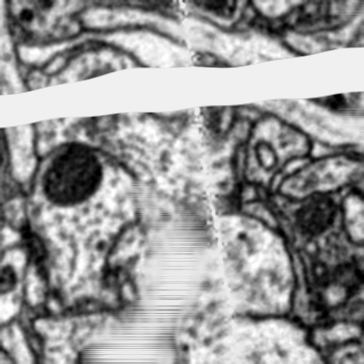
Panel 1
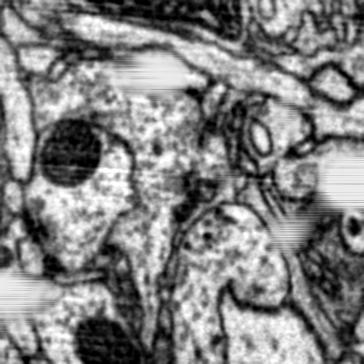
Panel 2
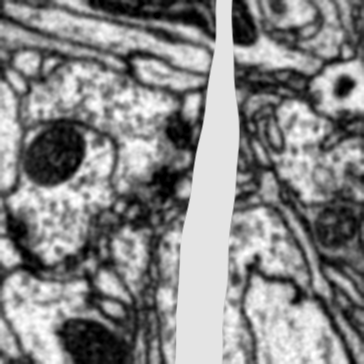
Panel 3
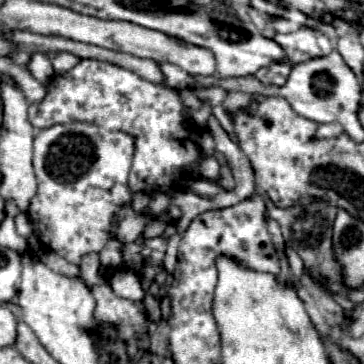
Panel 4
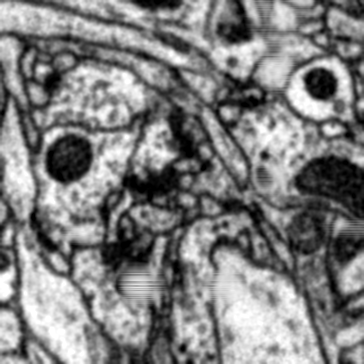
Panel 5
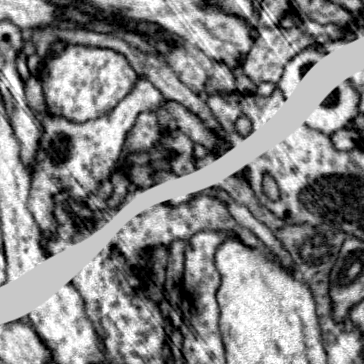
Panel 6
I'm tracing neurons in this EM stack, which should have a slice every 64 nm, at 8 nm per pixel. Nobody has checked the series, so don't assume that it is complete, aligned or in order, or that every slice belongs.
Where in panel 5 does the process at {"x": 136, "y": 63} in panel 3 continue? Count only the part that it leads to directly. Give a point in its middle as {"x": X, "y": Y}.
{"x": 323, "y": 90}

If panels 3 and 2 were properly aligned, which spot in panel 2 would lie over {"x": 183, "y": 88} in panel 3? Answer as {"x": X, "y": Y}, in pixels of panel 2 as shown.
{"x": 197, "y": 89}

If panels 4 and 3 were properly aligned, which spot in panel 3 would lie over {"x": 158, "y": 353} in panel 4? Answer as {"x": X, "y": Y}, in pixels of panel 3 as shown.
{"x": 150, "y": 352}

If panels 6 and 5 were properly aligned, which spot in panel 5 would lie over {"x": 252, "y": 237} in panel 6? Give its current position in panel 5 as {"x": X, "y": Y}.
{"x": 242, "y": 224}

